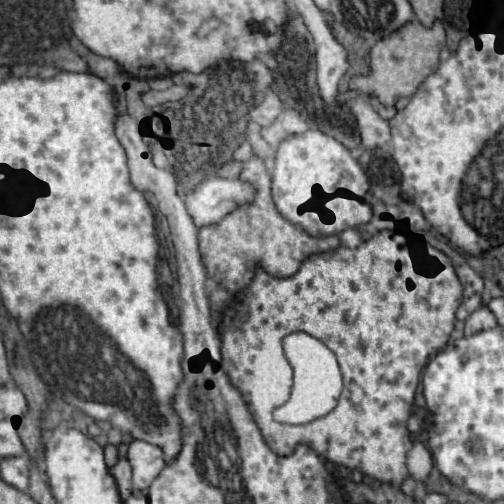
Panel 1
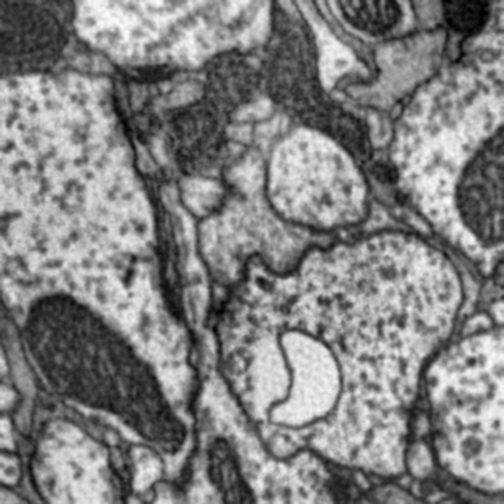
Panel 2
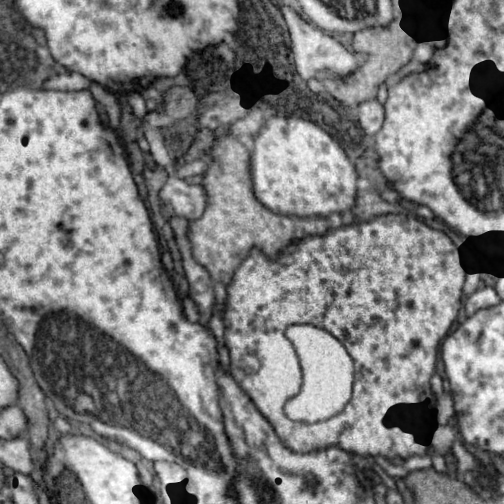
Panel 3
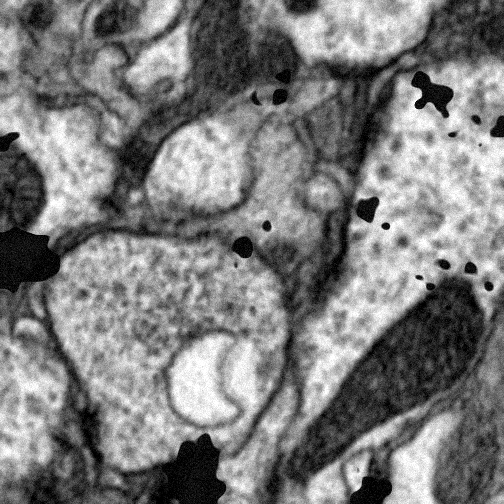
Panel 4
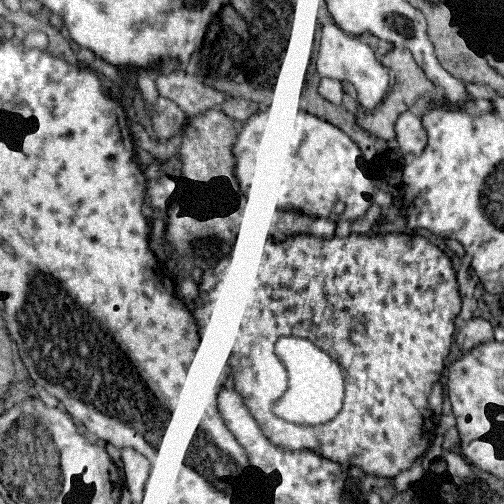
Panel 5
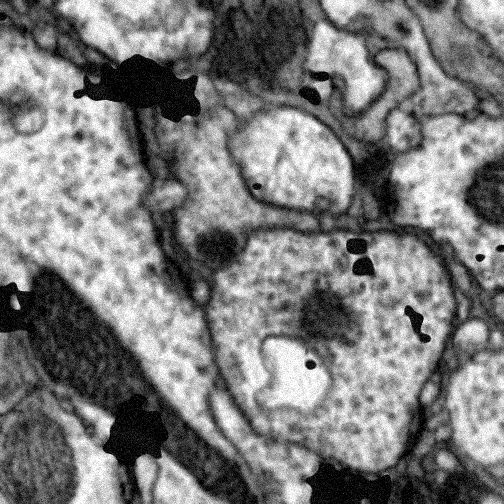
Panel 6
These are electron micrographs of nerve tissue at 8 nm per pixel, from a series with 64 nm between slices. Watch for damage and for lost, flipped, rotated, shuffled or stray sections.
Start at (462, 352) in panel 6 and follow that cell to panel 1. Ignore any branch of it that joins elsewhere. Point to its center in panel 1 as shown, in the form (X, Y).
(483, 319)

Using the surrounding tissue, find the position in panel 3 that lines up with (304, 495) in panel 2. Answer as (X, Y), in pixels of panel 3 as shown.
(331, 487)

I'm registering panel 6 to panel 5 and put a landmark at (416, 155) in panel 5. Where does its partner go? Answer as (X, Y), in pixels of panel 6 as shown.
(400, 151)

